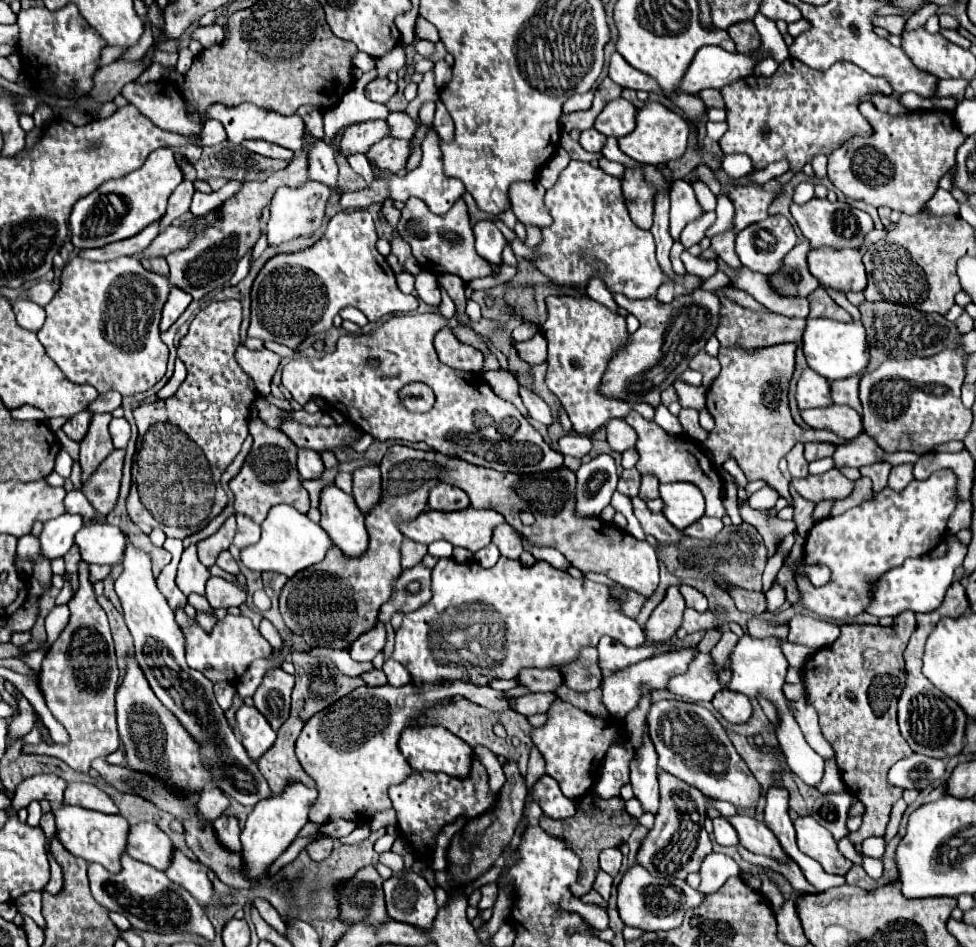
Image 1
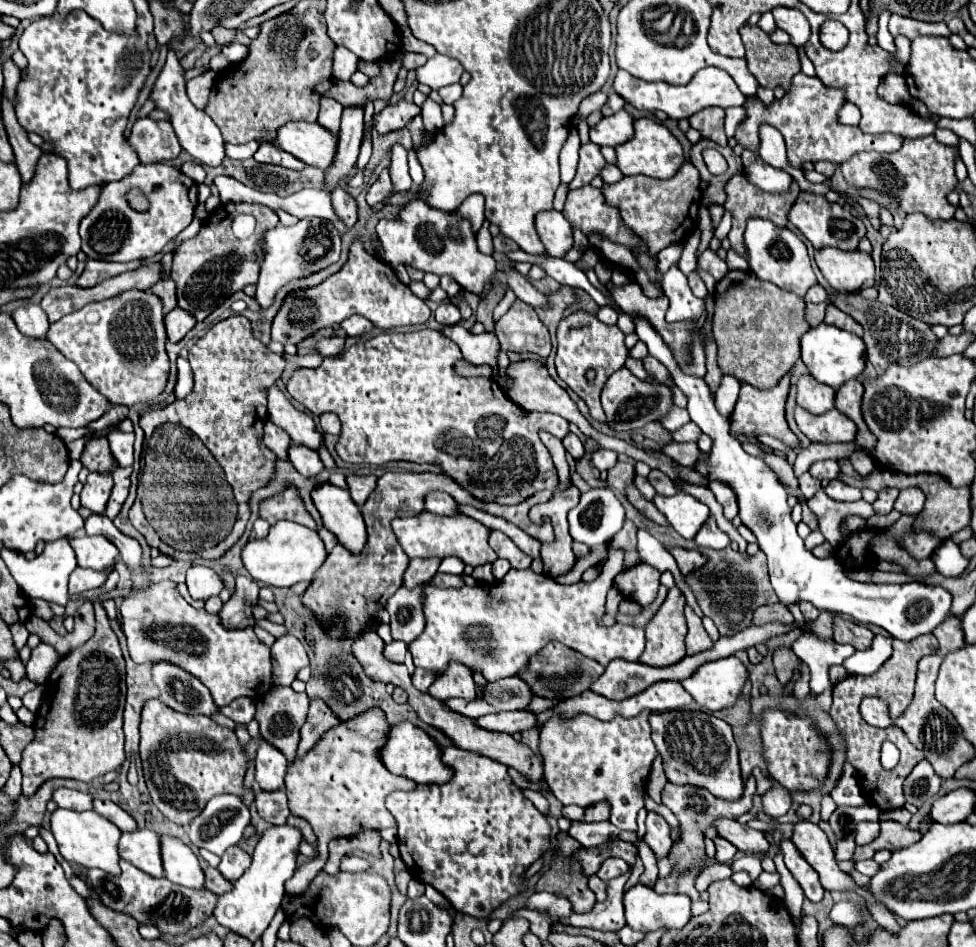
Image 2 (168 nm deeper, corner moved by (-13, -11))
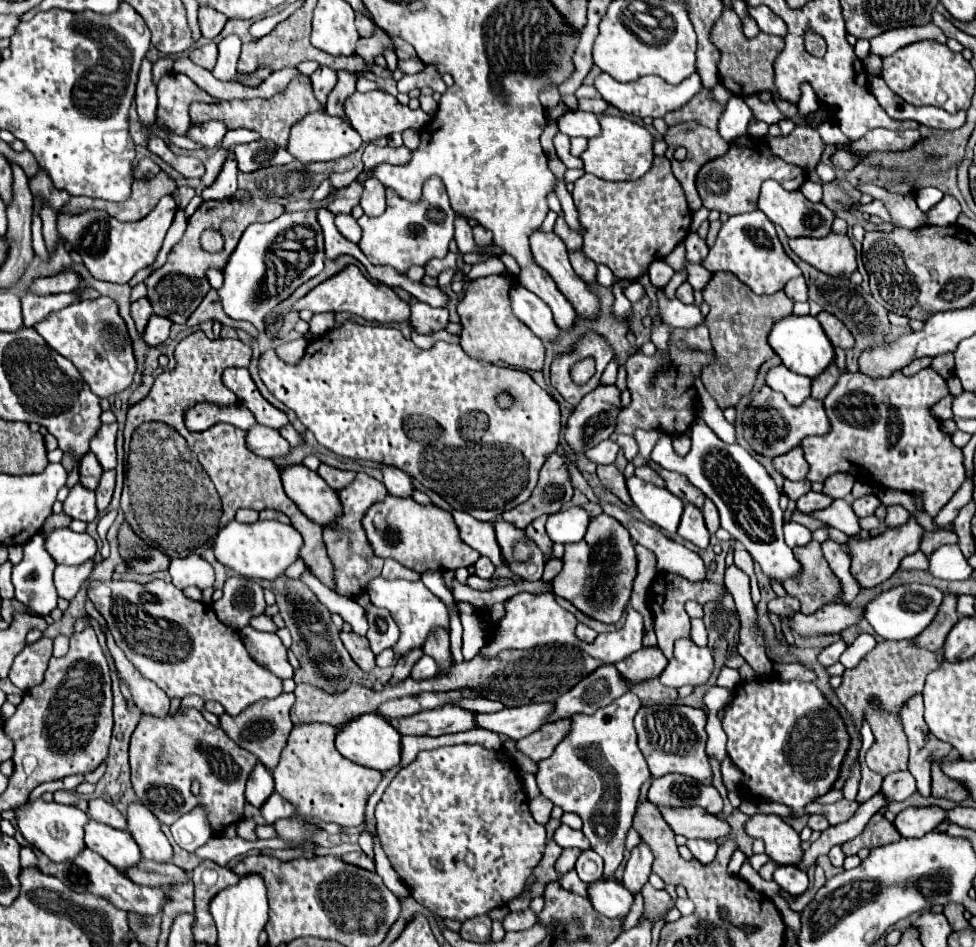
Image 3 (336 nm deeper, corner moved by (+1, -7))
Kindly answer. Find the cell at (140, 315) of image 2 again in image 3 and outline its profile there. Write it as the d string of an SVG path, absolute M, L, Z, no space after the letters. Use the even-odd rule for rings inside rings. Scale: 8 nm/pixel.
M100 296L98 300L70 304L50 314L46 320L38 322L34 330L46 340L52 350L68 358L80 370L82 378L88 382L90 390L96 396L108 398L132 384L136 360L132 354L132 344L124 320L118 316L118 308L112 298Z

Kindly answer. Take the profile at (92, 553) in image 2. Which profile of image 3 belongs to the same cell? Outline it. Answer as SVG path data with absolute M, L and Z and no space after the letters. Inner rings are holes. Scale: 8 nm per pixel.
M70 528L52 530L44 542L46 552L58 564L82 564L96 554L96 542L90 534L76 534Z

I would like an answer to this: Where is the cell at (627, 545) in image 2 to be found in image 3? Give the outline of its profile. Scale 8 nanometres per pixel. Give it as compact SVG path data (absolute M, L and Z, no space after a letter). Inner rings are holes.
M608 514L594 516L586 530L586 536L576 544L566 544L562 558L564 566L552 582L556 596L572 602L582 614L604 622L616 624L626 610L632 596L632 582L636 578L636 552L634 542L626 528Z

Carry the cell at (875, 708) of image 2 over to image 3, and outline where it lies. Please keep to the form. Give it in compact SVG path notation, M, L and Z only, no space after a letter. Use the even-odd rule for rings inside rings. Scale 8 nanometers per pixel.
M920 694L910 698L902 708L902 724L910 742L910 764L908 770L916 778L916 788L920 796L930 796L930 752L938 752L938 756L946 756L952 752L950 744L940 742L938 738L928 734L924 722L924 708Z

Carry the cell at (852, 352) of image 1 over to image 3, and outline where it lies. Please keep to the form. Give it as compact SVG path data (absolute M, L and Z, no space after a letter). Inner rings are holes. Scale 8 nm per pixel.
M784 316L782 320L774 322L768 334L768 344L770 348L780 356L782 364L802 376L814 378L820 372L826 370L826 366L830 364L830 360L834 360L834 346L830 344L828 336L824 334L820 322L814 316Z

